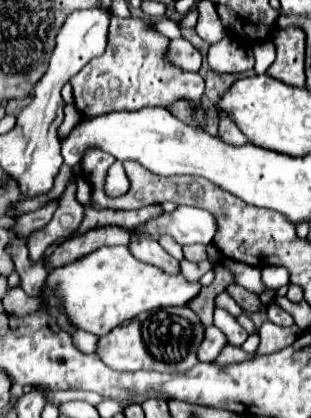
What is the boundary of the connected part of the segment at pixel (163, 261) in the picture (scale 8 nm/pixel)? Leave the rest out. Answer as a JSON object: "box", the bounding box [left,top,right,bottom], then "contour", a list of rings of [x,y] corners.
{"box":[129,240,181,274],"contour":[[[131,240],[129,250],[133,250],[133,256],[137,256],[137,260],[153,264],[153,266],[161,268],[167,274],[179,274],[181,272],[179,262],[173,256],[169,256],[159,246],[157,240]]]}

